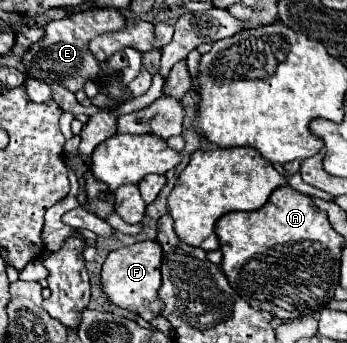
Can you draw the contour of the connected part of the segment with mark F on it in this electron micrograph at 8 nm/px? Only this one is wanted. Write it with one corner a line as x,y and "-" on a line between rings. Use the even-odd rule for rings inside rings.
156,240
136,242
132,246
110,252
102,266
102,286
110,302
114,302
120,308
128,308
144,320
152,320
162,310
162,302
158,298
158,288
162,284
160,260
162,248

